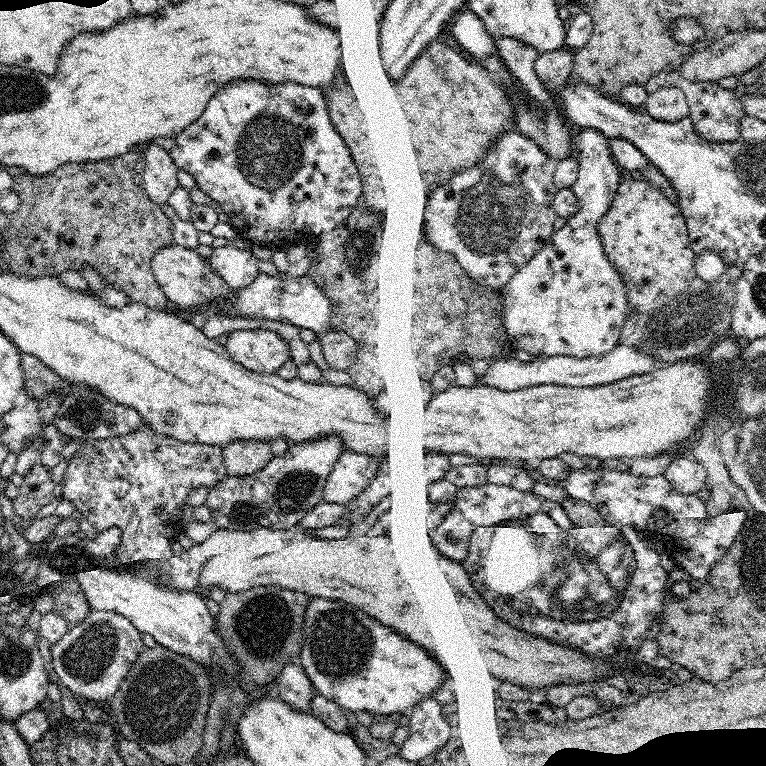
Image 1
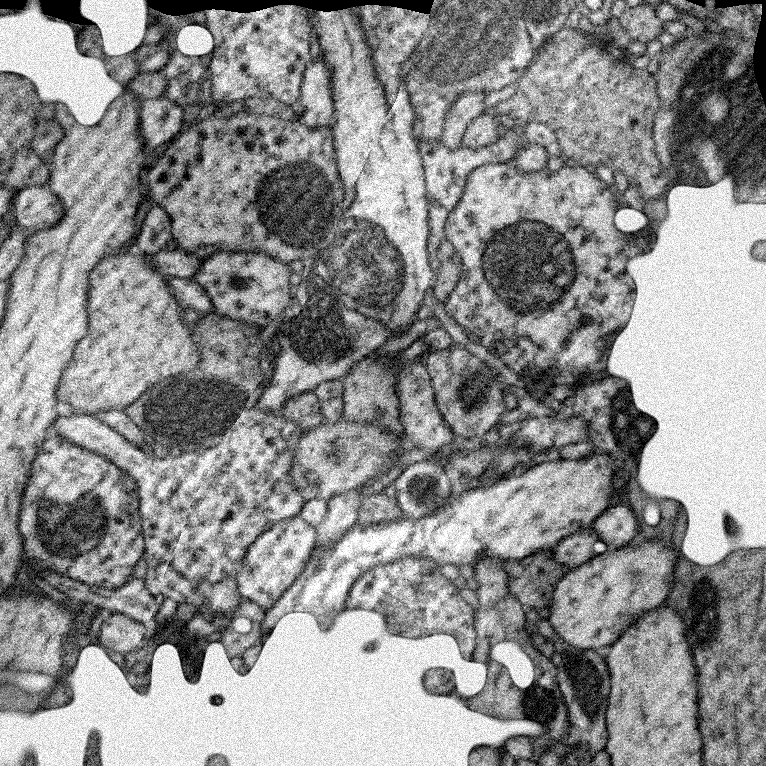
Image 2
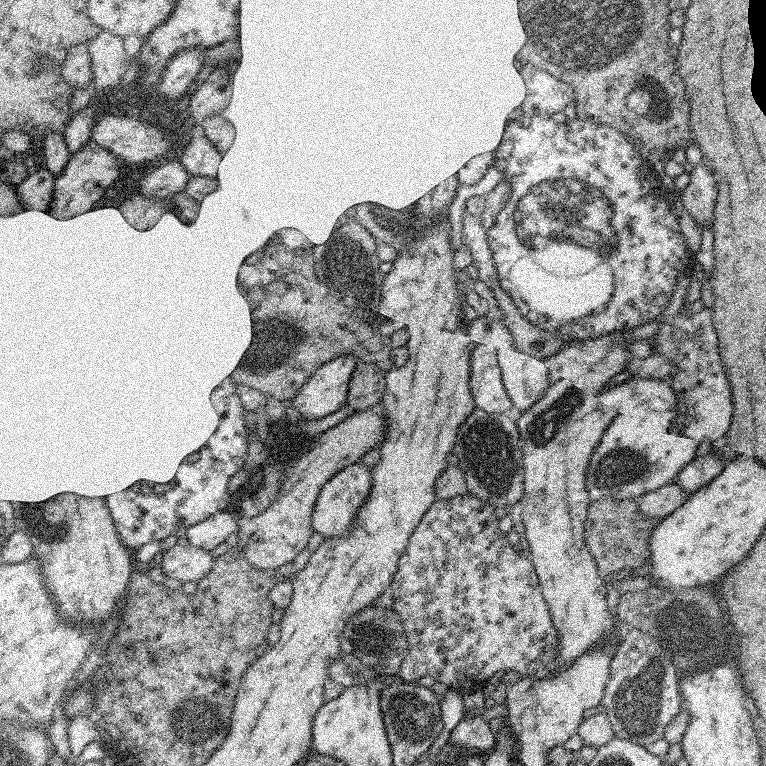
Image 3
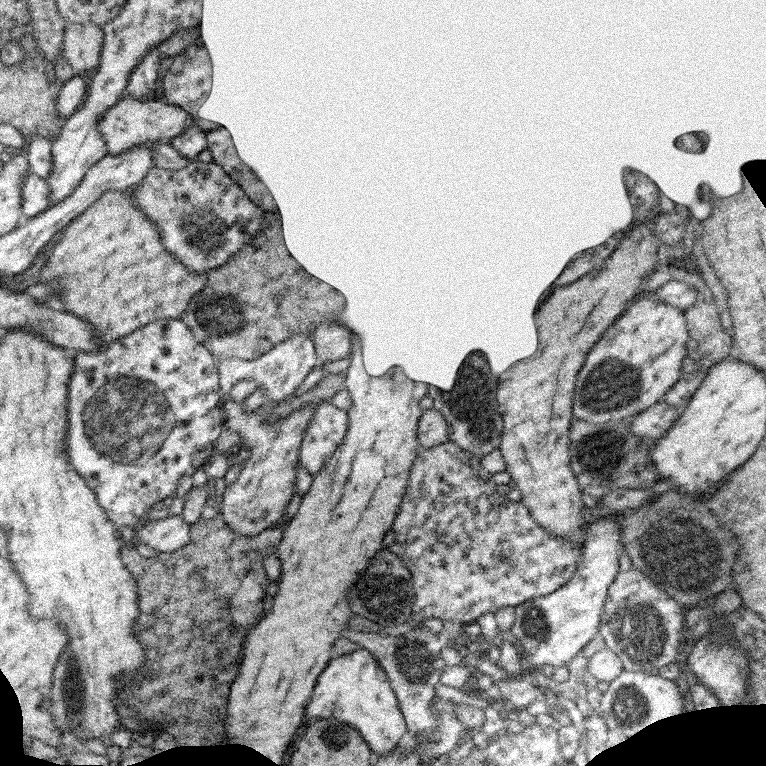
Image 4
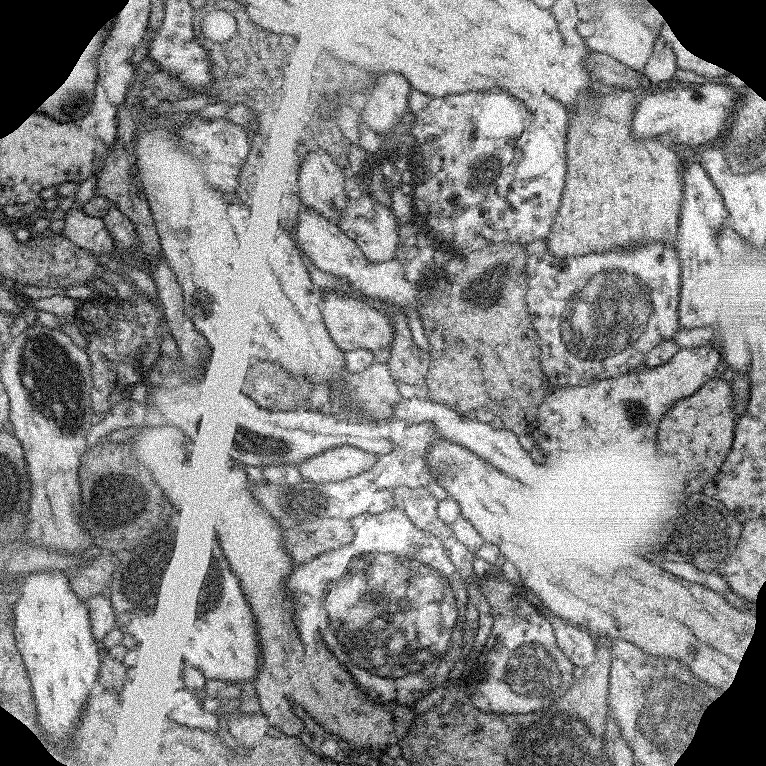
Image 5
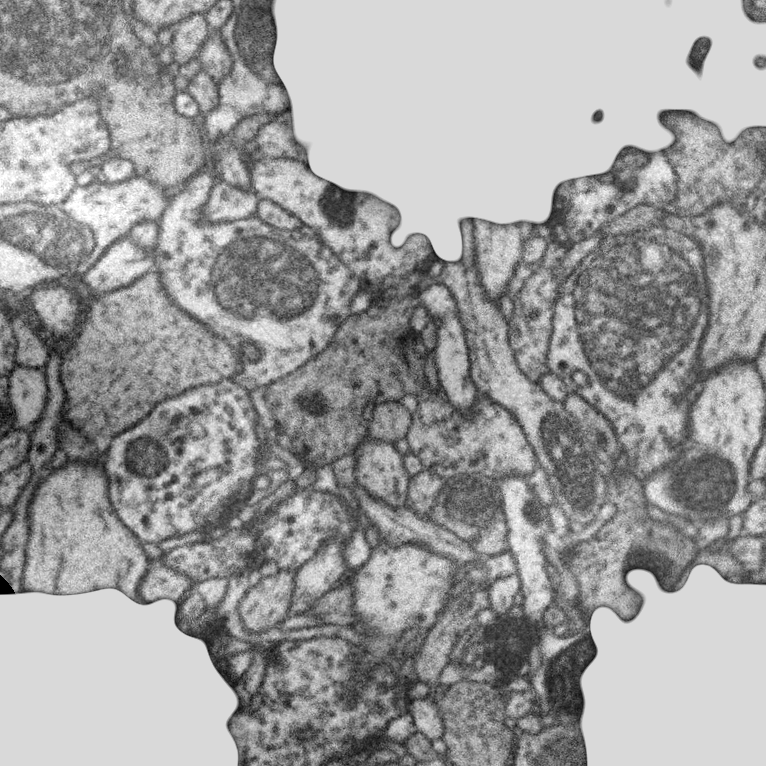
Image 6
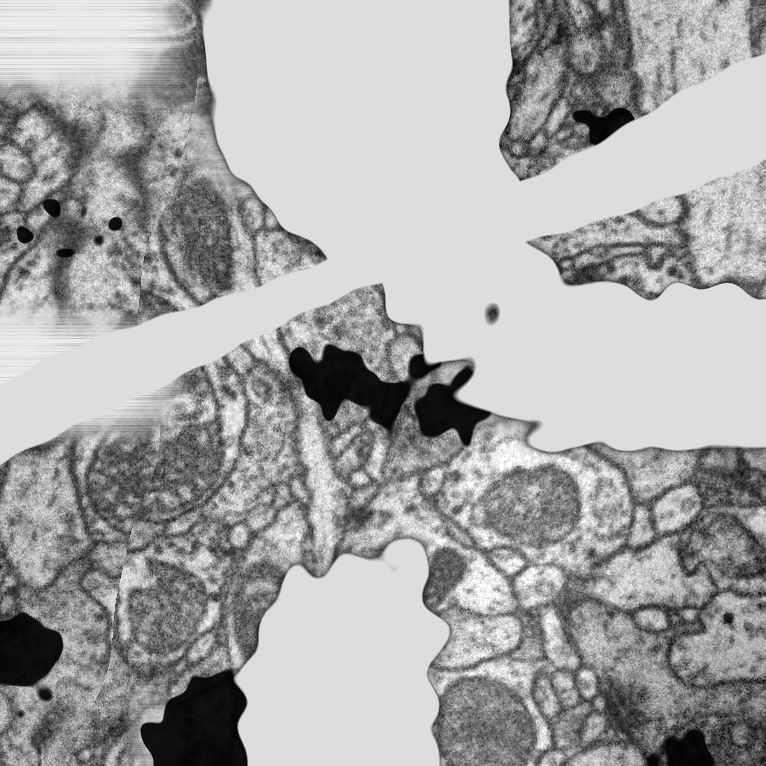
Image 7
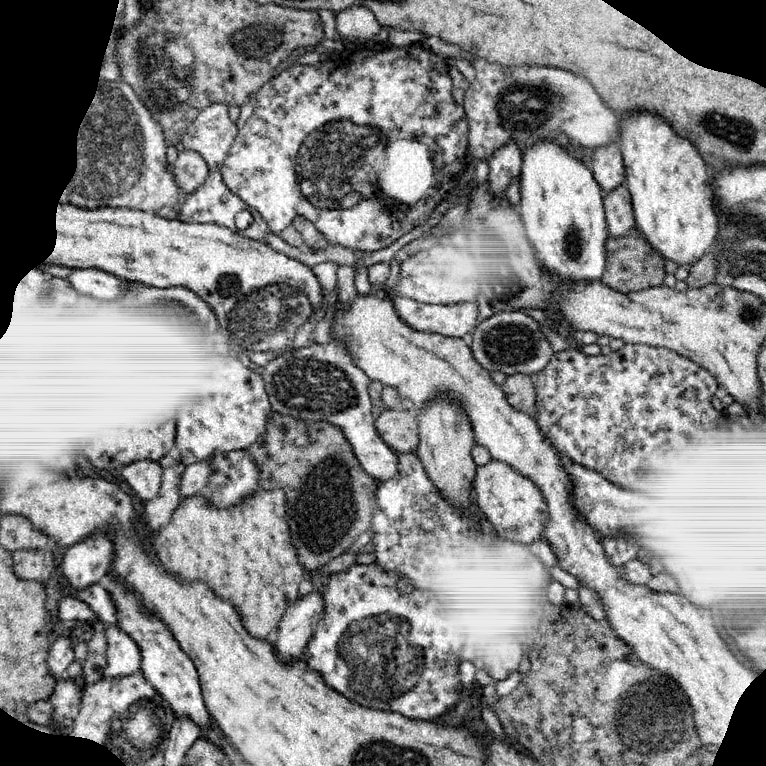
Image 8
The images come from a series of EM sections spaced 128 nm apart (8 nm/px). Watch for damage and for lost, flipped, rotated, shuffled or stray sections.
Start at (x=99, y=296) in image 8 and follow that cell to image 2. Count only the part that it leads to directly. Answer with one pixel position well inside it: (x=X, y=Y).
(x=317, y=86)

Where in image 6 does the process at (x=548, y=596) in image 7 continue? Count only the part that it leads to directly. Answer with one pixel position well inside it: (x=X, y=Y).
(x=225, y=203)

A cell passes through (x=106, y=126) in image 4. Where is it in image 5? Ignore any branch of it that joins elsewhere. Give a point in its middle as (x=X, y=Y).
(x=600, y=441)

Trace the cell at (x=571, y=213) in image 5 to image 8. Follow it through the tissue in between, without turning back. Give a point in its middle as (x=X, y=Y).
(x=246, y=550)

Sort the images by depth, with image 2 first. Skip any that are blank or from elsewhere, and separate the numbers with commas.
2, 8, 3, 4, 1, 5, 6, 7

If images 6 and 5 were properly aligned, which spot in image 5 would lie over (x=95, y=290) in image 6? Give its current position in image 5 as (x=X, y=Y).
(x=683, y=163)

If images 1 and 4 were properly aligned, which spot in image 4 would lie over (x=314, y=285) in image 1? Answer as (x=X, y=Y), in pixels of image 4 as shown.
(x=264, y=372)

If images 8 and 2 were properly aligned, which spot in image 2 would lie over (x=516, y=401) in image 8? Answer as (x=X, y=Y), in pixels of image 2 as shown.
(x=371, y=520)

